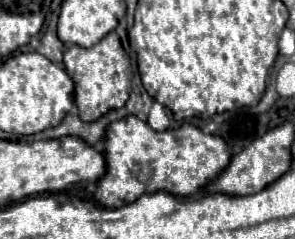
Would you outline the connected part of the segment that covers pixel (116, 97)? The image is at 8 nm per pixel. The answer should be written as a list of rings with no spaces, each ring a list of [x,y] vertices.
[[[116,31],[108,33],[100,43],[92,45],[90,49],[70,45],[64,51],[64,67],[66,67],[66,73],[70,73],[70,77],[76,83],[74,103],[78,107],[78,115],[82,121],[90,123],[90,121],[100,119],[110,109],[124,107],[128,93],[130,93],[132,69],[130,69],[130,59],[120,43],[120,37],[116,35]]]

